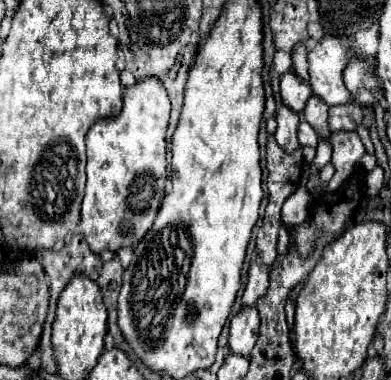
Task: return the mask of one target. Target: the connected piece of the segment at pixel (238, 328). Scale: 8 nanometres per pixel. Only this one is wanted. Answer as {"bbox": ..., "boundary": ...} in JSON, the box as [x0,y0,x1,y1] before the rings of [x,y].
{"bbox":[228,307,260,357],"boundary":[[[242,307],[230,321],[230,335],[228,335],[230,351],[250,357],[250,353],[256,345],[258,325],[260,325],[258,309],[256,307]]]}

